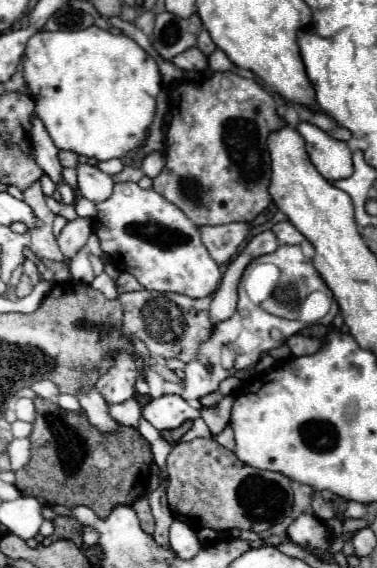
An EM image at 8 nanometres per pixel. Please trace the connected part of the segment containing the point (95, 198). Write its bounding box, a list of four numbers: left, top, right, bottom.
[77,164,113,202]

